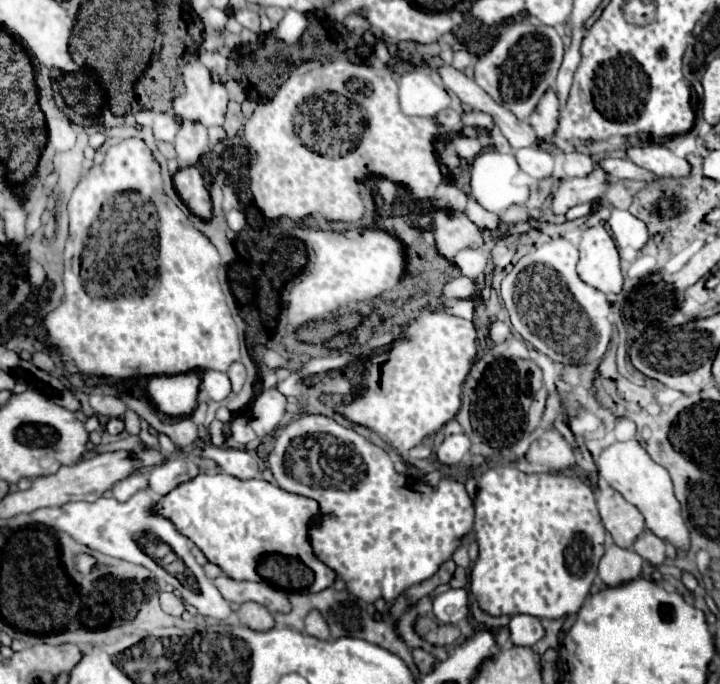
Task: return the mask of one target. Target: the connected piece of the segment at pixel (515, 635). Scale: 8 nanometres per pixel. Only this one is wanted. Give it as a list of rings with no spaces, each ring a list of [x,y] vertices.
[[[526,614],[512,616],[508,628],[510,628],[510,640],[516,646],[528,646],[530,648],[544,636],[542,622],[538,618],[526,616]]]

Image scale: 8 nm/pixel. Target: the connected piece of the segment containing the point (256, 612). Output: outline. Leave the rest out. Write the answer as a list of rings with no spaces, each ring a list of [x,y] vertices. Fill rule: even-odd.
[[[244,602],[238,608],[238,618],[244,626],[248,626],[252,630],[270,630],[270,628],[274,628],[272,614],[256,602]]]

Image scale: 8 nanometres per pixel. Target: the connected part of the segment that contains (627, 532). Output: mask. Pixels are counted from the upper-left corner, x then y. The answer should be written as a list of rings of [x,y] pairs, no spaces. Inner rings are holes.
[[[610,486],[598,490],[598,514],[604,528],[612,534],[620,548],[630,548],[644,530],[644,516],[636,506],[624,500],[620,492]]]

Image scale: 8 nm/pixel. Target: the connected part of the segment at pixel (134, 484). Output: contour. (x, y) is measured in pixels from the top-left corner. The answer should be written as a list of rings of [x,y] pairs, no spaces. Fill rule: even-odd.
[[[136,472],[136,474],[132,474],[132,476],[128,476],[128,478],[120,480],[120,482],[116,482],[116,486],[112,488],[112,494],[114,494],[114,498],[118,502],[126,502],[140,488],[148,488],[148,480],[146,480],[146,476],[142,476],[142,474]]]

